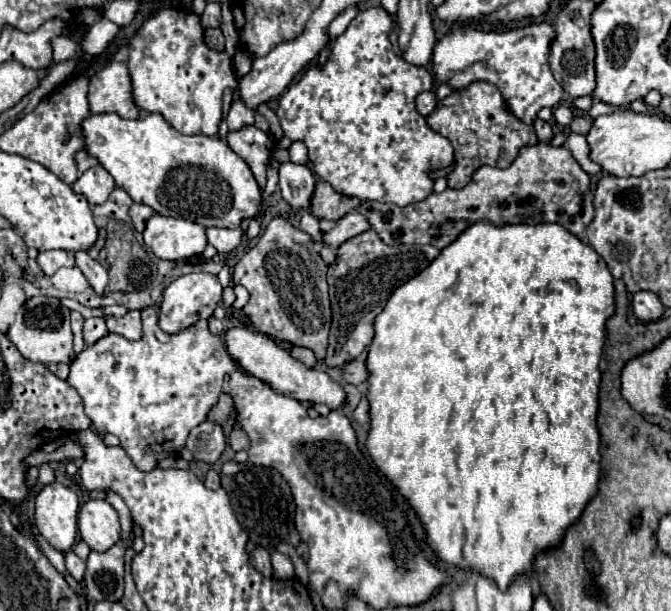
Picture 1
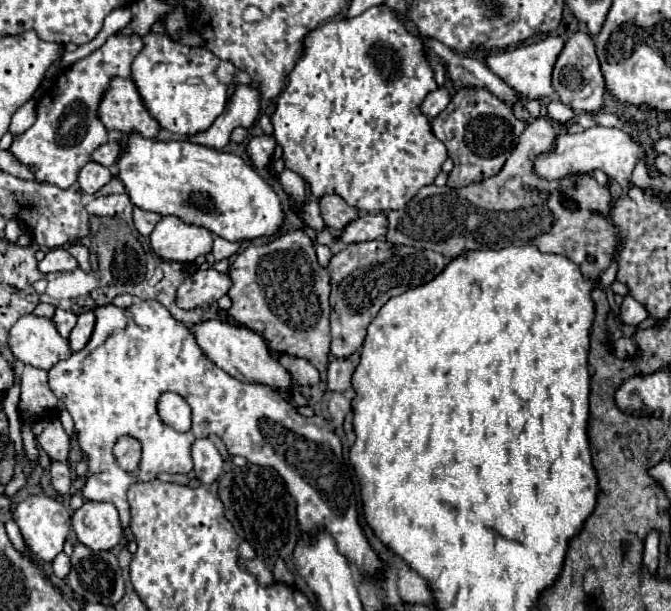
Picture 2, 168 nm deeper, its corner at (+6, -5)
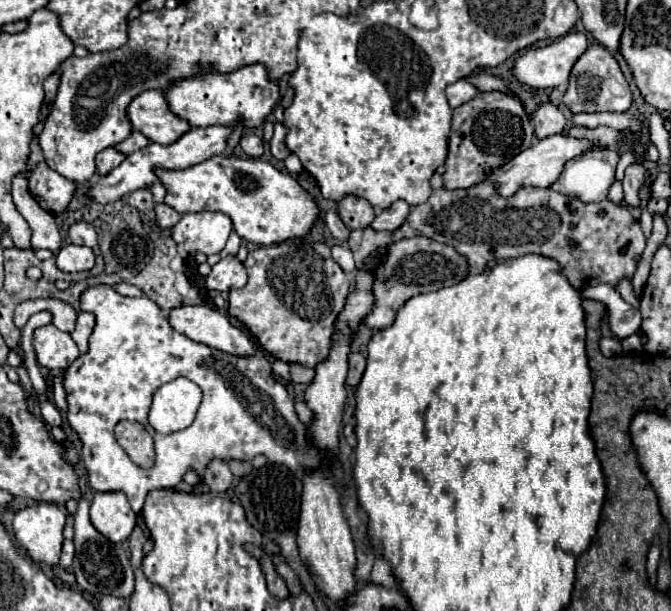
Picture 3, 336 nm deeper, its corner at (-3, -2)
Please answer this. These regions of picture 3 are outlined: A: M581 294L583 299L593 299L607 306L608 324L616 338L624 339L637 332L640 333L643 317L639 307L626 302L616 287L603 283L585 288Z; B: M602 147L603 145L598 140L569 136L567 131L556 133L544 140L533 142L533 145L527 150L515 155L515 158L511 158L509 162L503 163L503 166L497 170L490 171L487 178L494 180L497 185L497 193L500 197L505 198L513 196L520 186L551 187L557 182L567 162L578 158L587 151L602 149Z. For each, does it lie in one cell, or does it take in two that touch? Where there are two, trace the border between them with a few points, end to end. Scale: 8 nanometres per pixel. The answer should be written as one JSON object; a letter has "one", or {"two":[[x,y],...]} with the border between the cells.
{"A":"one","B":"one"}

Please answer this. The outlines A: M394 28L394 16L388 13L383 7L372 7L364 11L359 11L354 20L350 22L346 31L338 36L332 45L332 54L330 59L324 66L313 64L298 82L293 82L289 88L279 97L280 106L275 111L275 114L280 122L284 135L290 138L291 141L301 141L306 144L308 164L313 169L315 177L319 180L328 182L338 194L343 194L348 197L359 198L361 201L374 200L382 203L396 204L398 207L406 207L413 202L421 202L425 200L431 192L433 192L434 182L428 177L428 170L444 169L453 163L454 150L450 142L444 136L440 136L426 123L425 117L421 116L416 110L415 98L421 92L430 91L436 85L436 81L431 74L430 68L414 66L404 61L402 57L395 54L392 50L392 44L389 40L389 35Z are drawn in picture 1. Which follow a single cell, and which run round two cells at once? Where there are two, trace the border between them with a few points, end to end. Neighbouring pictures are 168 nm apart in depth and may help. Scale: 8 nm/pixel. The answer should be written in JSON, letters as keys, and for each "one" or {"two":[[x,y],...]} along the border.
{"A":"one"}

